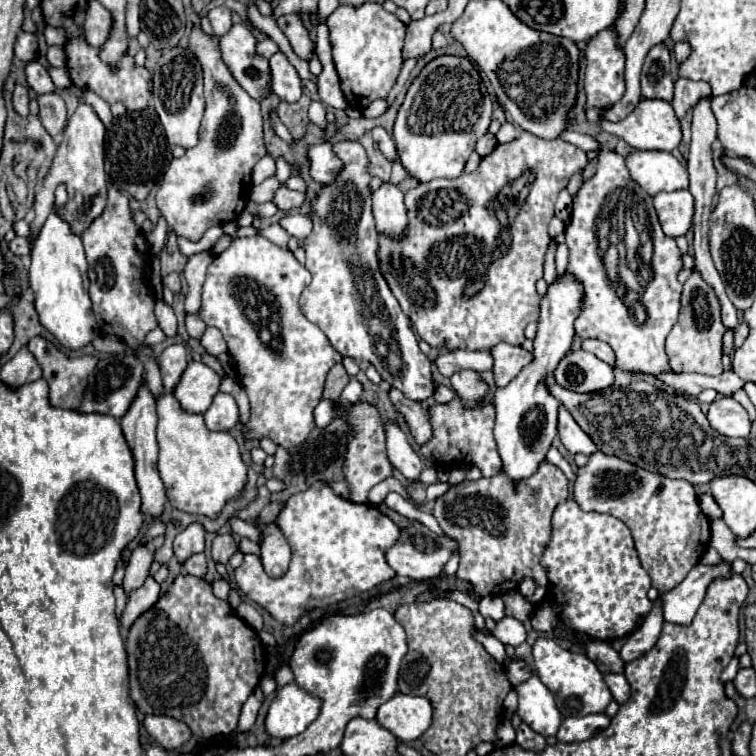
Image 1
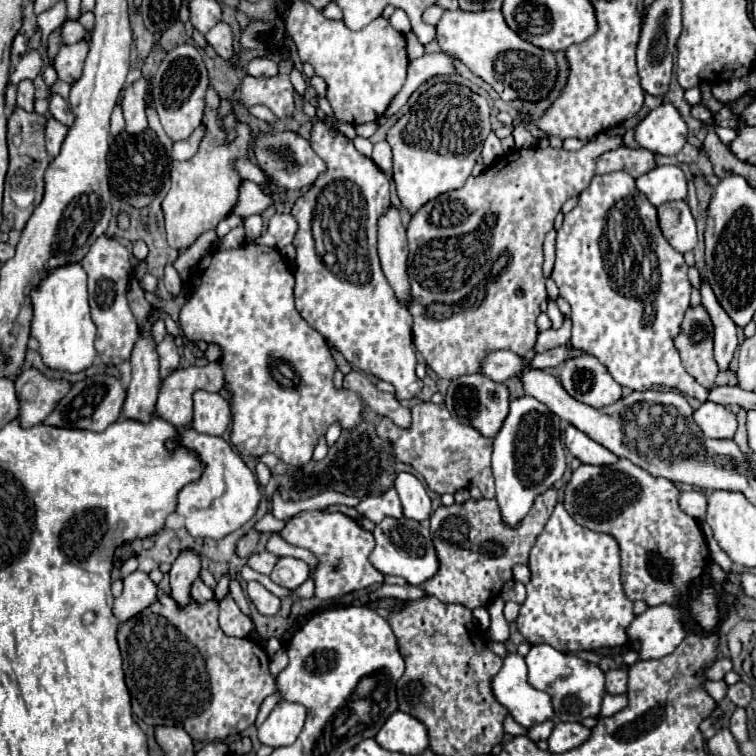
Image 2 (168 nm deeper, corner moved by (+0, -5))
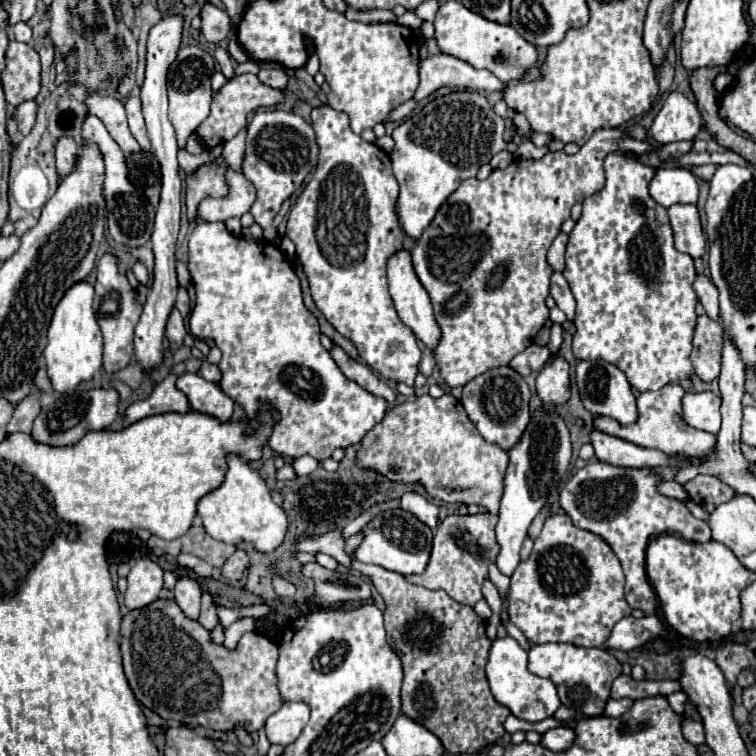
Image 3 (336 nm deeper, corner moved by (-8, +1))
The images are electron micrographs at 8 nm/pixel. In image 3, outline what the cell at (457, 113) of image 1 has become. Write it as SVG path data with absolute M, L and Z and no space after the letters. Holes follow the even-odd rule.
M469 90L435 98L419 114L413 114L393 130L395 148L391 162L395 180L399 182L395 212L405 236L419 240L449 194L453 194L463 180L473 178L497 152L505 150L503 132L505 120L493 112L481 92Z

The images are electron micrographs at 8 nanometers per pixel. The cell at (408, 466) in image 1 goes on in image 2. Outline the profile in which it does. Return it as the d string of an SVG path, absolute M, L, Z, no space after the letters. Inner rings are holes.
M399 472L395 478L395 490L399 492L405 518L421 522L431 516L431 498L419 478L409 472Z

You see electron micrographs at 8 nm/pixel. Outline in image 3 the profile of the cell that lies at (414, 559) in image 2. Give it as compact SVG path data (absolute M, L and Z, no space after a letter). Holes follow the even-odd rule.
M393 508L375 516L363 528L363 542L355 550L355 558L365 564L377 564L385 570L399 574L421 574L429 562L433 532L423 522L419 522L411 512Z

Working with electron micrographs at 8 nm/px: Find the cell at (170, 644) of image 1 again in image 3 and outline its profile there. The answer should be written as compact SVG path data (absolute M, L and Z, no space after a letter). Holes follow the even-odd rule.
M155 600L145 608L131 610L121 622L121 656L125 666L125 676L135 698L157 712L163 720L187 726L201 726L211 730L233 730L235 726L243 726L249 734L257 732L265 720L279 710L283 704L277 678L275 664L279 658L277 644L257 632L247 632L239 640L235 650L227 650L211 642L209 632L199 624L189 620L175 600Z

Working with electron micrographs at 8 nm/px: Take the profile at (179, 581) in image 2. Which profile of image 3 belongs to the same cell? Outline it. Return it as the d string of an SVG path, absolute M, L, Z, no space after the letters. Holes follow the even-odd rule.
M179 578L175 586L175 602L183 610L183 614L191 620L199 618L199 602L201 602L201 588L191 578Z

